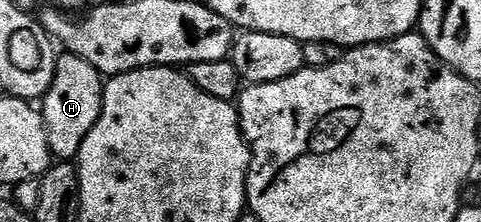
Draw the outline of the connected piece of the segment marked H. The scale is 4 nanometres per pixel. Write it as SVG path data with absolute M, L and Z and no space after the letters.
M62 54L54 66L54 81L40 101L40 111L48 134L50 155L55 161L70 162L75 159L92 126L100 118L104 77L84 58Z

